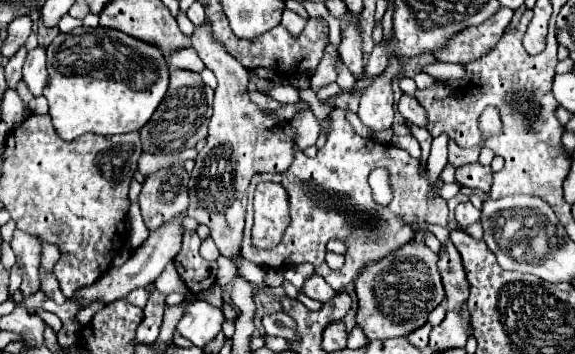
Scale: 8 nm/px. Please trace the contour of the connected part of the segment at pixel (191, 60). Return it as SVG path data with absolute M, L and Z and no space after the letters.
M194 47L190 49L176 49L174 53L168 55L168 65L170 69L190 69L190 71L202 71L202 59L198 57L198 53L194 53Z

